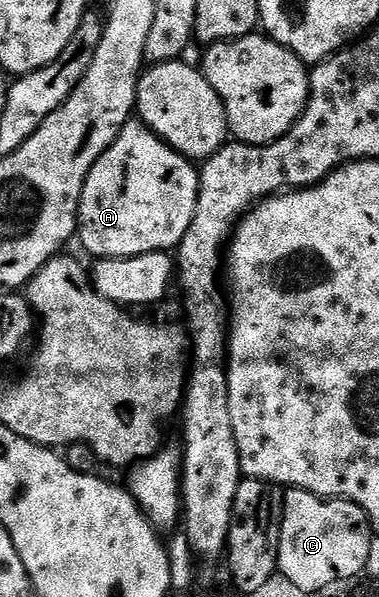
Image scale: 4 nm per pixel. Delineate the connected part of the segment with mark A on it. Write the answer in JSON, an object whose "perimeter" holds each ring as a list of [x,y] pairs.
{"perimeter":[[[129,121],[118,133],[106,153],[90,169],[80,198],[80,222],[78,243],[96,259],[110,257],[138,257],[155,251],[171,252],[179,248],[190,221],[194,221],[194,209],[198,205],[200,172],[197,164],[176,150],[139,121]]]}

